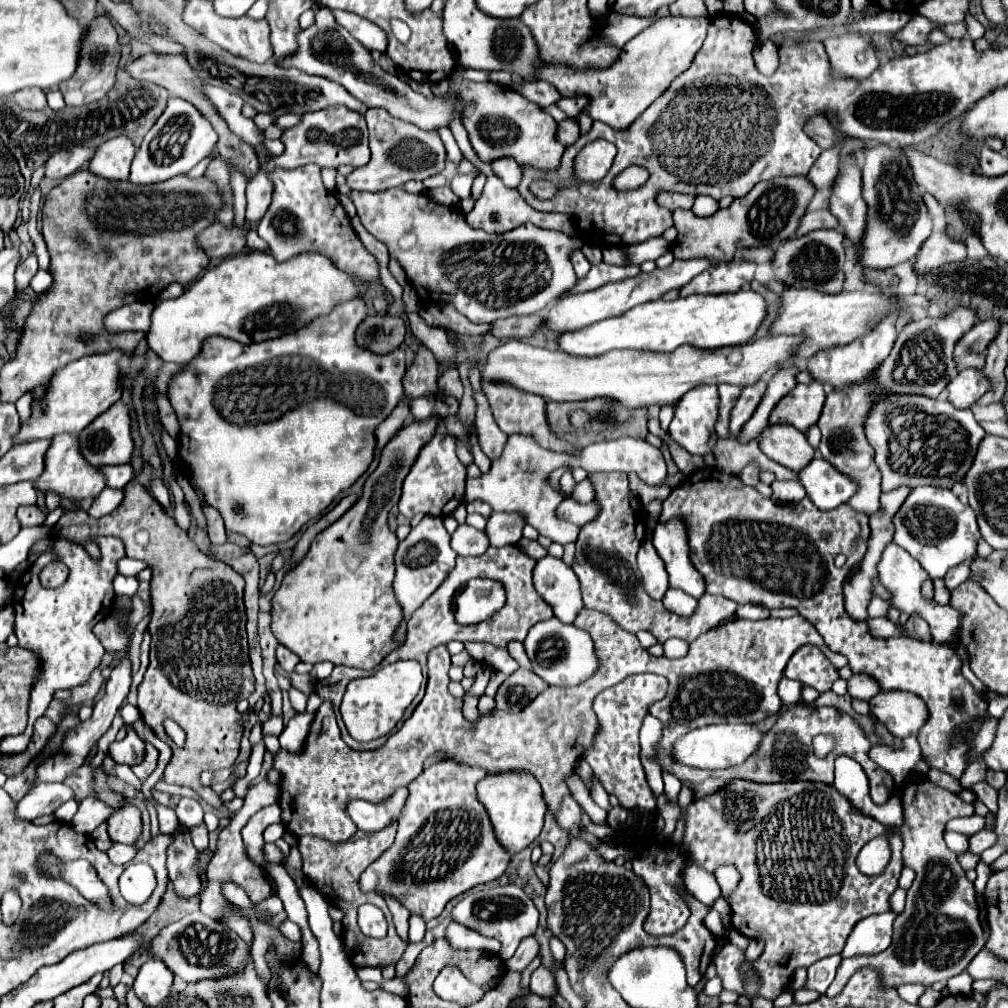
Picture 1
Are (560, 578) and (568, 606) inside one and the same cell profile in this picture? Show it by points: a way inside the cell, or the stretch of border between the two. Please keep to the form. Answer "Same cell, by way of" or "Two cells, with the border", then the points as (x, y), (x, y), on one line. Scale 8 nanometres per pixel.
Same cell, by way of (568, 592)

